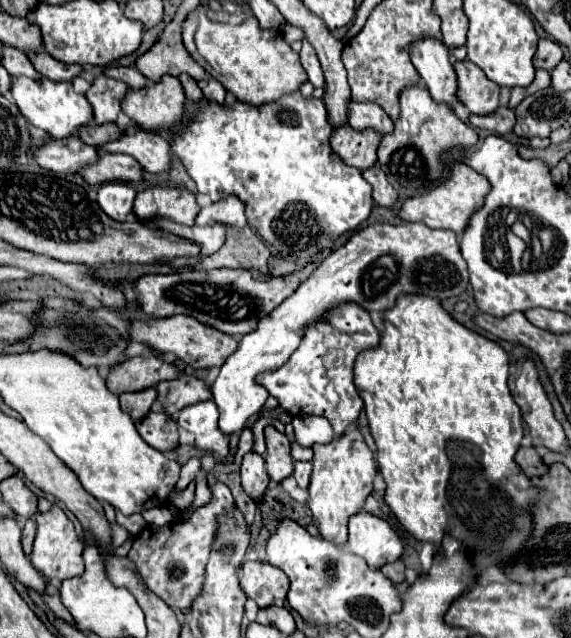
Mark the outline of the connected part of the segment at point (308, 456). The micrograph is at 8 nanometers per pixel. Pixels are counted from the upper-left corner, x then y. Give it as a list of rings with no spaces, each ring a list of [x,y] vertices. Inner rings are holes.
[[[292,441],[291,455],[297,461],[311,461],[313,459],[313,450],[312,448],[302,448],[295,441]]]

